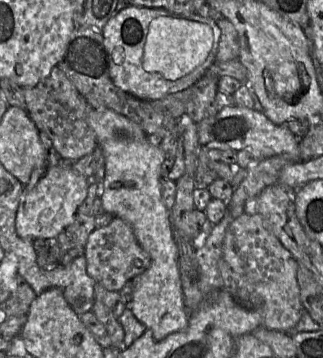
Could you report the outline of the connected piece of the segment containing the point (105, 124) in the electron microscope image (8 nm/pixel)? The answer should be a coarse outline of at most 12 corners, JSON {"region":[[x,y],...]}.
{"region":[[90,107],[105,212],[150,266],[127,306],[160,341],[186,329],[164,153],[138,124]]}

